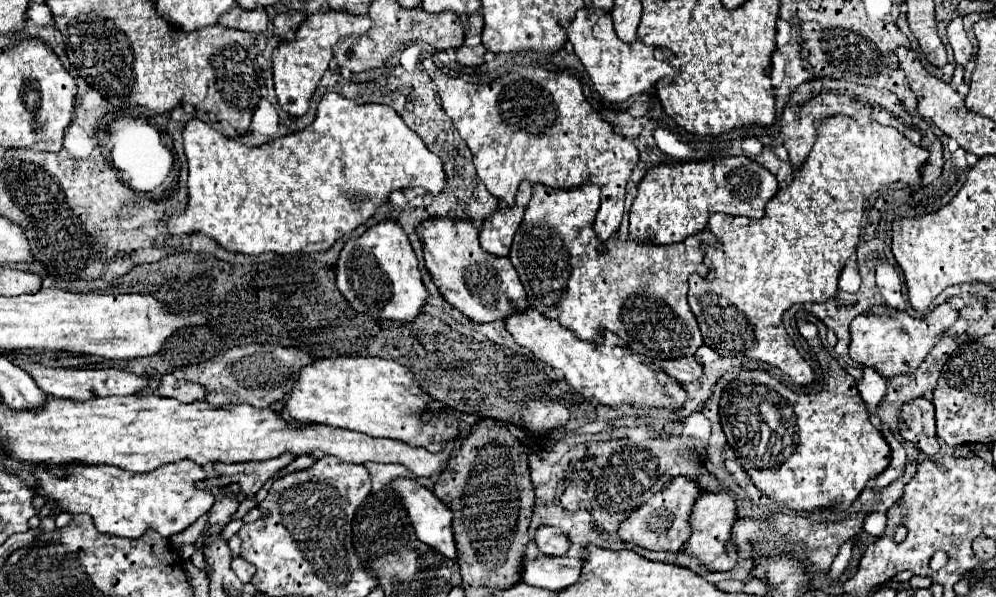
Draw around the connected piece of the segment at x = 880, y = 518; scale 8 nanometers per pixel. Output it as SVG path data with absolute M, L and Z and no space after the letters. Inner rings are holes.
M869 513L865 519L865 531L869 535L881 537L885 531L885 513Z

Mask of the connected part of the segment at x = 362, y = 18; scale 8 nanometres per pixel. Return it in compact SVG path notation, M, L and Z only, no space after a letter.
M319 11L309 15L299 27L293 41L281 41L273 51L273 79L275 79L275 93L283 111L291 117L301 117L309 109L309 101L329 67L333 57L333 45L347 35L365 35L371 29L369 15L353 15L349 11Z

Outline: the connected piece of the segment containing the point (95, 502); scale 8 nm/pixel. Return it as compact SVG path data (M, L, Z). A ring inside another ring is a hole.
M167 463L165 467L159 467L157 471L149 473L131 473L121 471L119 467L109 465L97 465L97 467L85 467L85 465L73 465L63 467L69 471L69 477L55 477L45 467L35 467L35 477L41 483L43 495L47 501L55 501L55 513L67 511L67 513L87 513L93 517L95 527L101 533L139 539L147 529L157 531L165 539L169 539L175 533L185 531L189 525L193 525L201 515L205 515L213 503L215 495L211 491L205 491L199 487L201 481L207 479L207 473L203 467L197 467L197 463Z

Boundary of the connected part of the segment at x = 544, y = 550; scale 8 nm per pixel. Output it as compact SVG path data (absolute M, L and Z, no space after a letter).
M539 527L535 531L535 545L541 555L549 557L561 557L569 551L569 539L559 527Z

